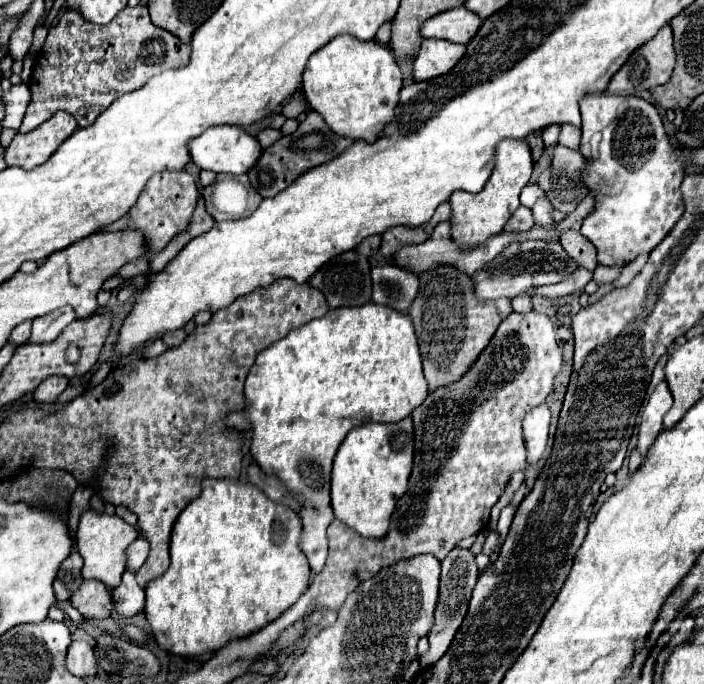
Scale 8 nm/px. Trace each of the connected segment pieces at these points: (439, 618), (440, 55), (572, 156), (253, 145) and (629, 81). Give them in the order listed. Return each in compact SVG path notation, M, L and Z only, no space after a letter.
M454 548L442 564L442 578L440 578L440 598L438 598L438 606L436 606L436 624L432 634L428 636L430 640L430 650L426 656L420 658L420 666L432 666L436 660L440 660L440 656L444 656L444 652L448 650L454 634L458 632L466 610L468 610L468 602L472 596L472 590L476 586L478 580L478 566L474 562L474 554L468 548Z
M424 40L418 56L414 58L414 80L432 80L454 68L464 56L466 46L448 40Z
M556 146L552 166L544 170L538 180L538 186L546 192L556 210L572 214L574 208L586 198L588 188L580 178L580 170L584 164L586 160L580 152Z
M212 126L202 136L190 142L190 154L192 154L192 162L202 170L246 174L252 168L252 164L256 164L256 160L260 158L262 146L258 144L256 136L250 136L240 126Z
M664 26L654 40L640 46L628 58L628 62L616 72L616 76L612 76L612 80L608 84L608 92L610 94L642 94L642 92L648 92L654 86L662 86L672 78L674 64L676 64L676 52L672 46L672 30L670 30L670 26Z

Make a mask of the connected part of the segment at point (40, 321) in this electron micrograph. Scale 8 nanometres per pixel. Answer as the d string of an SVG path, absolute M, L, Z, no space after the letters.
M62 306L56 308L54 312L48 312L46 316L40 316L32 322L32 336L30 342L40 344L40 342L48 342L54 340L64 326L68 326L72 320L76 320L76 312L72 306Z

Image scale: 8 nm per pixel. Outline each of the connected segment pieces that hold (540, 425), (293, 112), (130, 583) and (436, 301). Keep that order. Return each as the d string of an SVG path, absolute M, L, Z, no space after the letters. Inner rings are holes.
M540 404L538 408L532 408L524 420L524 440L526 440L526 452L528 462L538 462L548 440L548 426L550 426L550 408L546 404Z
M298 96L298 98L292 98L290 102L286 102L282 106L282 114L286 118L298 118L302 112L306 112L306 98L304 96Z
M126 570L122 576L122 582L116 590L112 590L112 600L114 600L114 610L124 616L136 616L144 608L144 590L136 582L136 574Z
M440 266L418 276L422 290L410 308L410 318L418 336L428 390L434 392L436 388L458 382L470 370L474 360L490 344L500 322L512 312L512 306L508 298L480 304L472 296L470 276L464 276L450 266Z

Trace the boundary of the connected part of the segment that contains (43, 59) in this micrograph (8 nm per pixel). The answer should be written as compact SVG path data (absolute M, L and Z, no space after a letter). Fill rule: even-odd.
M138 4L134 8L126 6L120 14L116 14L116 18L106 24L106 26L96 26L92 22L86 22L84 16L78 10L66 10L58 24L50 28L48 38L42 46L42 50L36 54L34 60L34 68L32 68L32 76L28 80L30 92L32 92L32 100L28 104L26 116L22 120L22 126L18 128L18 132L30 132L36 126L40 126L42 122L46 122L48 118L52 118L58 110L70 112L80 128L90 126L116 98L120 98L122 94L134 92L138 88L142 88L152 76L170 70L170 68L184 68L190 60L190 46L182 44L174 34L154 26L150 22L148 16L148 8L144 4Z

